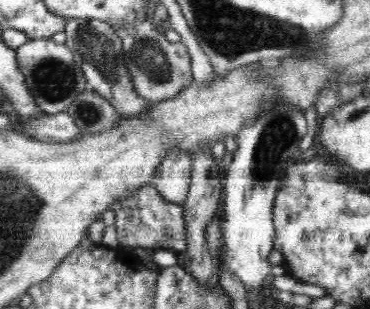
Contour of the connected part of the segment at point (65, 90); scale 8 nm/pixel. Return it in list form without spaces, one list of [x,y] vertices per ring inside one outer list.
[[[51,38],[29,39],[21,47],[17,47],[16,58],[26,76],[27,87],[30,88],[35,103],[47,115],[66,112],[88,89],[74,52],[65,44],[56,43]]]

